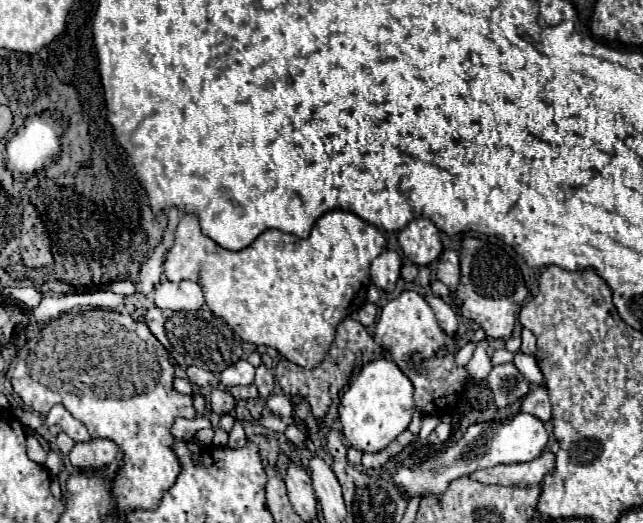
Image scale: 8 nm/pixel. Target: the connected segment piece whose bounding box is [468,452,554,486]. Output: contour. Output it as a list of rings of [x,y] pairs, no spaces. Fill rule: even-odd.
[[[544,452],[536,460],[522,464],[498,464],[492,468],[482,468],[472,472],[468,478],[482,484],[502,484],[502,486],[534,486],[542,484],[546,472],[554,468],[554,454]]]

